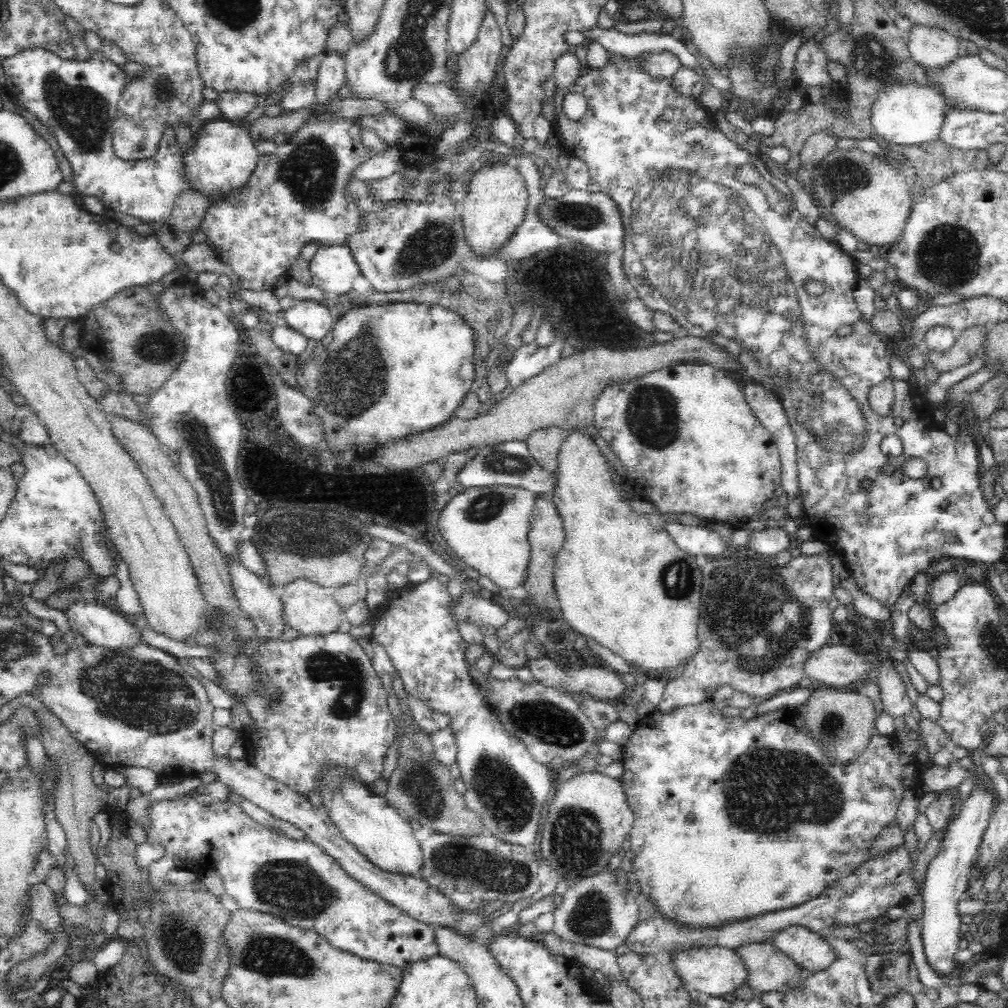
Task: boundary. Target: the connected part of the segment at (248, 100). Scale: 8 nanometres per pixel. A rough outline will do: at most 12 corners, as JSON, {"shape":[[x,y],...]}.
{"shape":[[226,90],[213,100],[224,119],[254,115],[253,93]]}

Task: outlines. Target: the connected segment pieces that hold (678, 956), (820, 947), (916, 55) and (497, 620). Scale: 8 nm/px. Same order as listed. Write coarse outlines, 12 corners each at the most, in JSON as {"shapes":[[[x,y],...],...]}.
{"shapes":[[[680,946],[666,951],[676,974],[702,997],[744,984],[733,949]],[[804,926],[768,940],[805,974],[836,958],[832,946]],[[913,23],[905,36],[912,58],[932,70],[958,55],[958,38]],[[463,594],[453,604],[459,621],[503,627],[510,614],[490,597]]]}

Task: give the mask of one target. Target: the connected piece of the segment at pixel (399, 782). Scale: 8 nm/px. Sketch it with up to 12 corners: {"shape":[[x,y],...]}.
{"shape":[[400,712],[385,796],[416,827],[464,836],[482,821],[412,716]]}

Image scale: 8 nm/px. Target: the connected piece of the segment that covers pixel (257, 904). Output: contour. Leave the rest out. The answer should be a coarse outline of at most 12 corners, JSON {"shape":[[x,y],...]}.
{"shape":[[229,800],[157,801],[147,840],[240,909],[402,970],[433,930]]}

